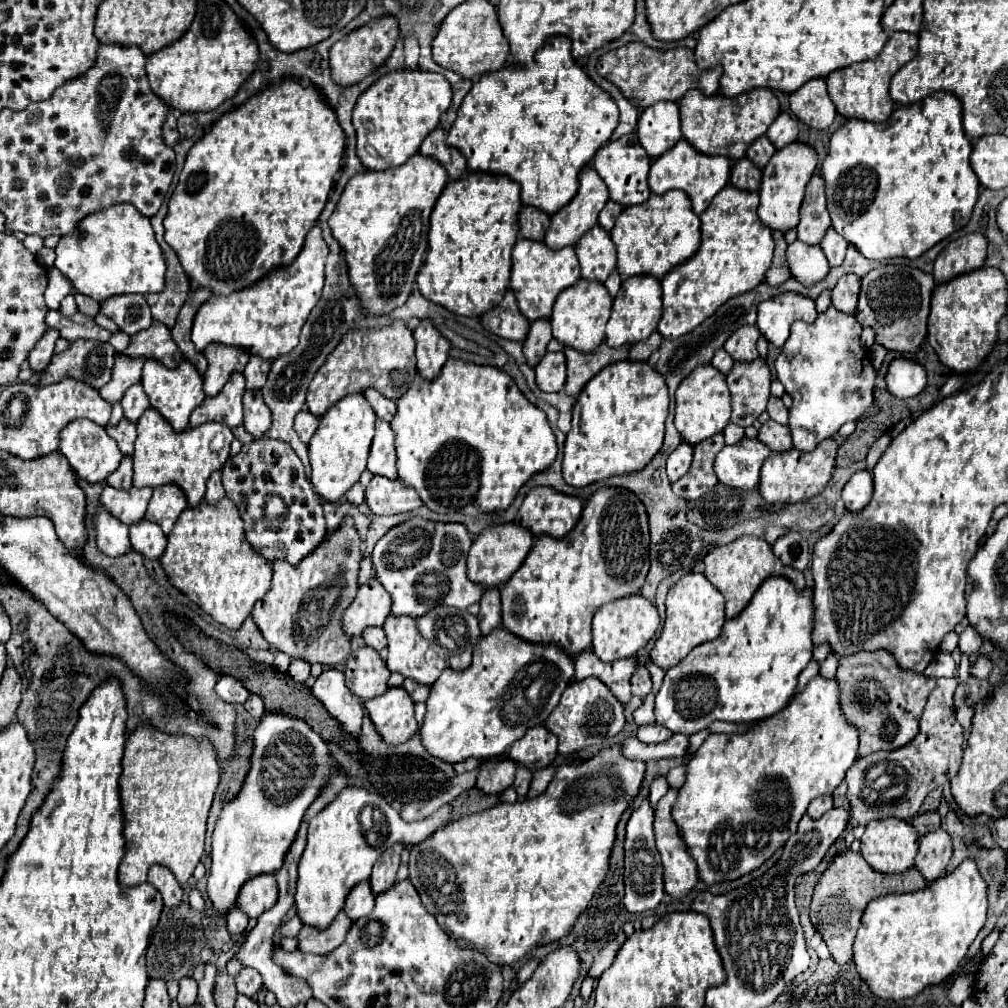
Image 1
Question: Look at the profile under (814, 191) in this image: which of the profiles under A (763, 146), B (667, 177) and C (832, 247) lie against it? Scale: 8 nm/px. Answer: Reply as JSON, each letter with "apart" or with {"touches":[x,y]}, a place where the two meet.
{"A":"apart","B":"apart","C":{"touches":[824,234]}}

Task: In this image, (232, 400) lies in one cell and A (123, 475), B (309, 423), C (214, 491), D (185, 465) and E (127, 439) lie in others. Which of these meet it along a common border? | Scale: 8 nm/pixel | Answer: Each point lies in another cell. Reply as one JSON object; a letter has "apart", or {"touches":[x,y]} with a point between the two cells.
{"A":"apart","B":"apart","C":"apart","D":{"touches":[214,421]},"E":"apart"}

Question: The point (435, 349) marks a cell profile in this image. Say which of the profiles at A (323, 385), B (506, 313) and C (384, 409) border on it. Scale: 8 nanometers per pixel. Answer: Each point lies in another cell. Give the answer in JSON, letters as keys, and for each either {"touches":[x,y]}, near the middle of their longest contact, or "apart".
{"A":{"touches":[414,351]},"B":"apart","C":"apart"}

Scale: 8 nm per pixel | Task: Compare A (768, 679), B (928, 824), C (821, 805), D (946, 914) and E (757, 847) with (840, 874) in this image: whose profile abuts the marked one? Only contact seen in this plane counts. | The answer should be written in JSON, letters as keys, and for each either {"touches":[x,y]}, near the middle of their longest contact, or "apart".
{"A":"apart","B":"apart","C":"apart","D":{"touches":[867,905]},"E":"apart"}

